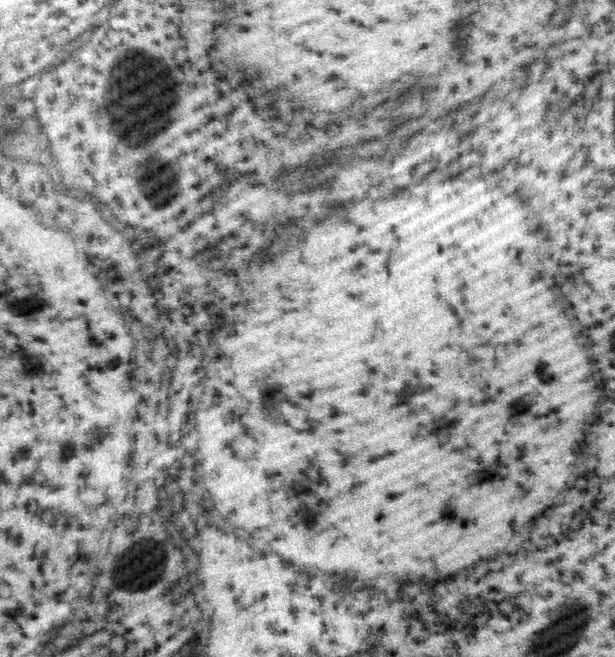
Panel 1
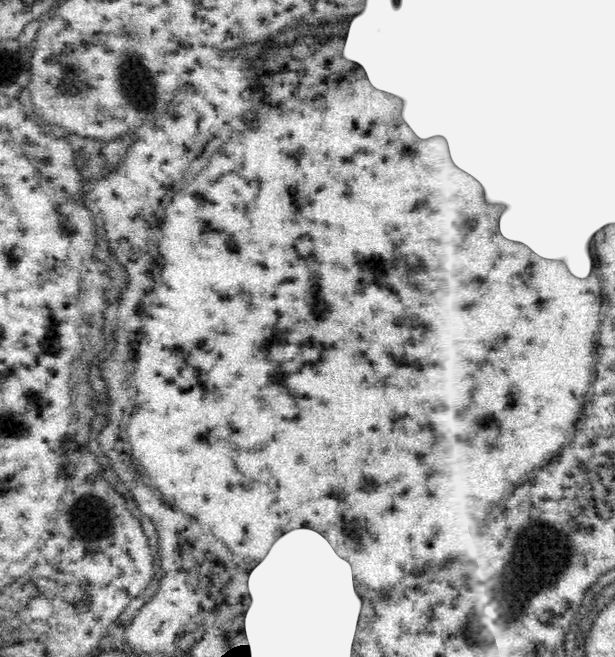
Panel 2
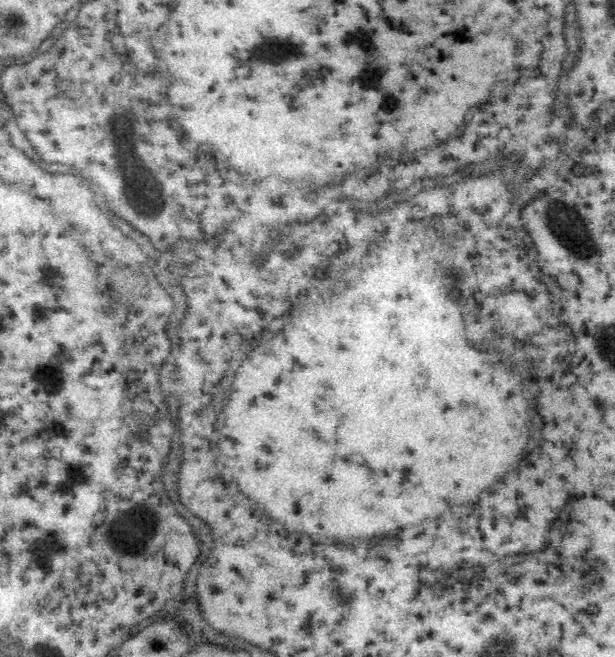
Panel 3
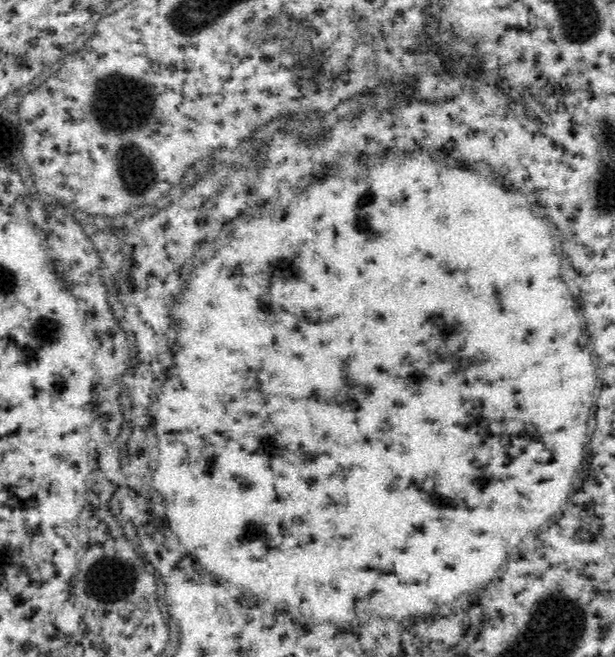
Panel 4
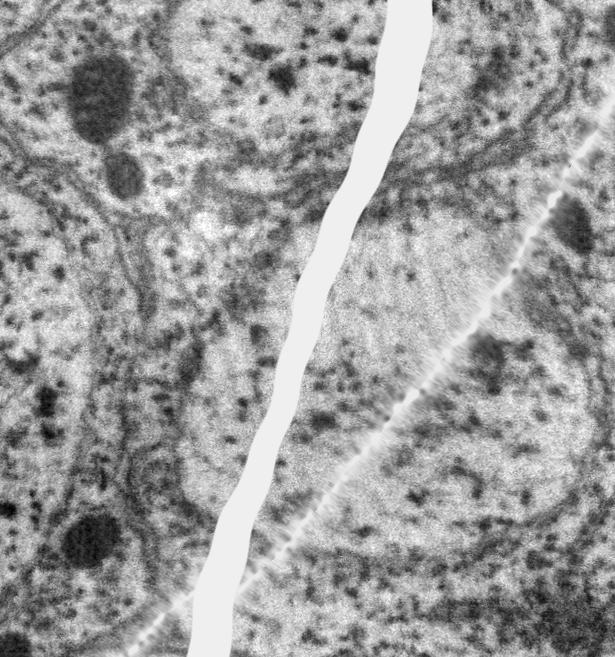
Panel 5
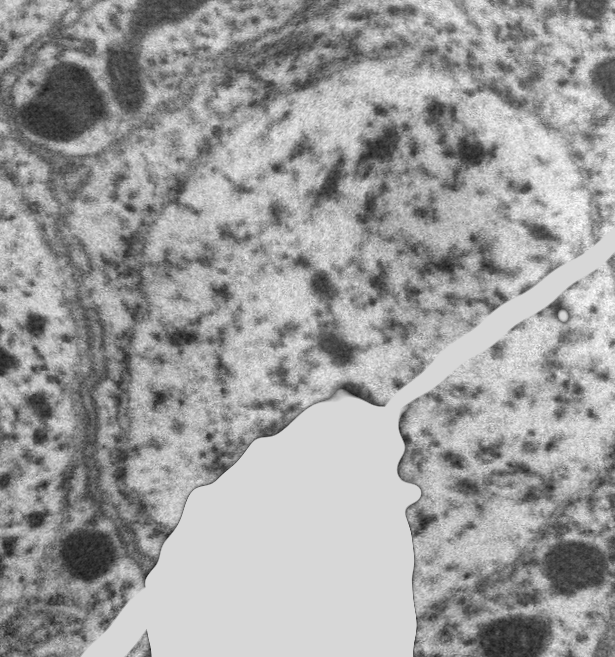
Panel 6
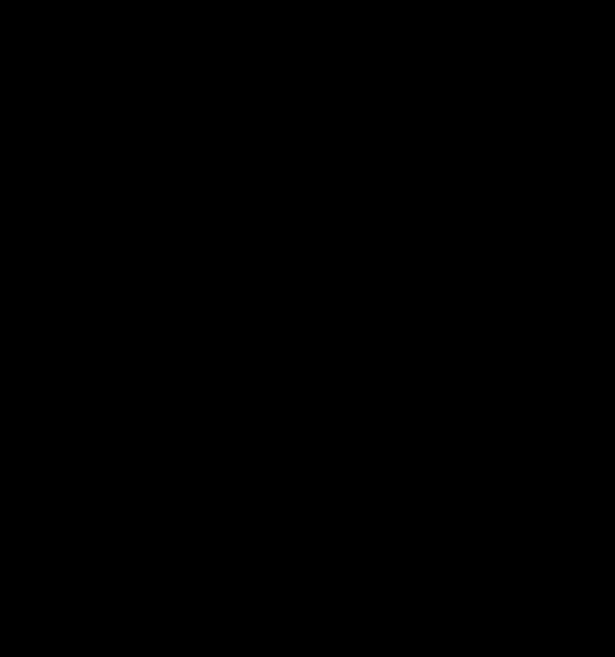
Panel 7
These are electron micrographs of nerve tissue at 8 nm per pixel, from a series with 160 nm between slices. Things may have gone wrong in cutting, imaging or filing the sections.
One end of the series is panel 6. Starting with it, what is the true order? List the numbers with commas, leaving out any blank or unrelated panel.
6, 2, 4, 1, 5, 3

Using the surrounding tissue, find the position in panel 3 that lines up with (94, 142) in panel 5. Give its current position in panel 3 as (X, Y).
(118, 147)

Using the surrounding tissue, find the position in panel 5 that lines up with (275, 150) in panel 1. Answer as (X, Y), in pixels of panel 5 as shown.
(241, 142)

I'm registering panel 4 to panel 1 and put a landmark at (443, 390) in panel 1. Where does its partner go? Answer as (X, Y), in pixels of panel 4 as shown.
(420, 397)

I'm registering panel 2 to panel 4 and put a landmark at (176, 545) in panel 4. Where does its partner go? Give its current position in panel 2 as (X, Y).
(171, 481)

